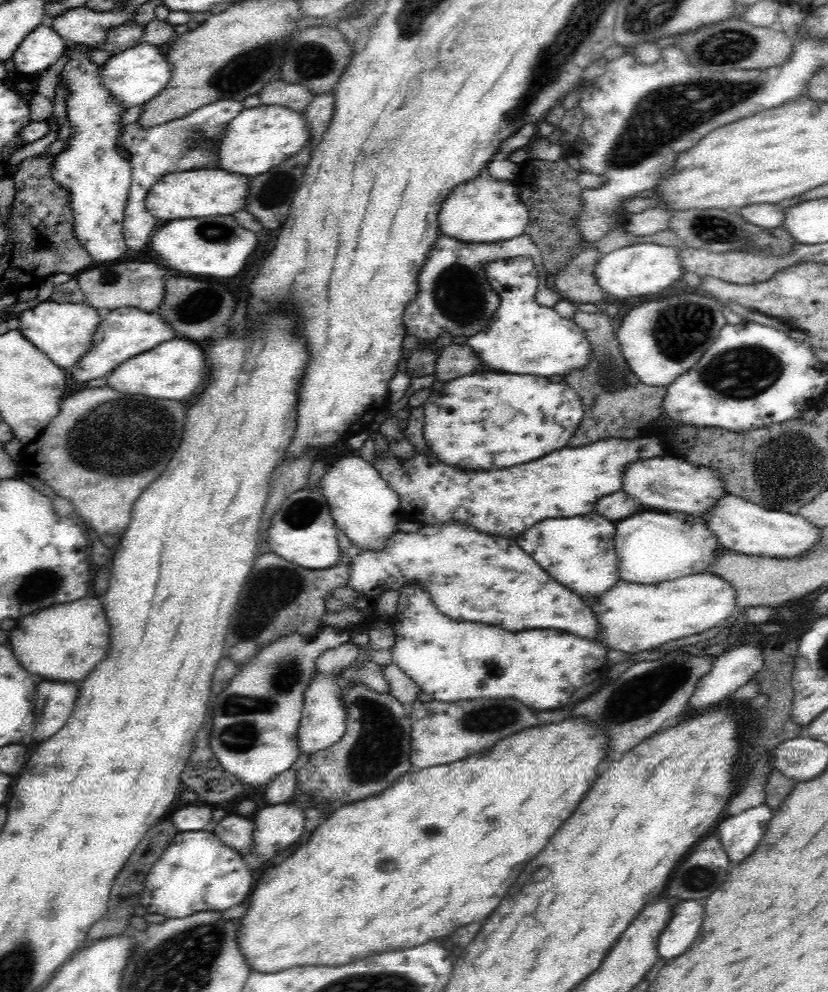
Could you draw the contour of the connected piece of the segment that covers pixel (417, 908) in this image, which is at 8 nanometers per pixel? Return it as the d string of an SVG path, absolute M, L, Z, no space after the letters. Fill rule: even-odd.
M564 720L560 724L536 726L524 730L522 734L504 738L500 744L494 746L494 750L473 754L445 765L425 769L415 768L403 774L390 788L383 790L378 798L374 796L338 806L318 830L313 830L310 840L304 846L298 845L296 852L290 858L286 858L278 866L268 868L258 880L254 892L249 895L250 908L246 910L246 916L240 918L240 934L236 940L240 952L244 954L246 965L250 970L262 974L276 974L294 966L342 966L372 956L368 952L394 952L394 950L414 948L430 940L436 940L440 936L448 936L470 922L486 918L508 894L510 884L516 882L516 878L524 872L526 864L534 860L540 850L544 850L550 836L560 828L560 824L566 818L572 816L572 810L576 810L580 798L592 786L594 776L600 773L596 770L601 768L600 762L606 758L606 742L608 739L602 729L592 728L582 720Z

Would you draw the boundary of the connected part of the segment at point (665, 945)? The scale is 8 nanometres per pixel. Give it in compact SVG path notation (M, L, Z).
M694 900L678 904L674 908L674 916L672 922L668 924L668 930L660 934L660 942L658 942L660 958L672 960L684 954L684 950L688 950L690 944L696 940L702 926L702 918L704 918L702 904Z

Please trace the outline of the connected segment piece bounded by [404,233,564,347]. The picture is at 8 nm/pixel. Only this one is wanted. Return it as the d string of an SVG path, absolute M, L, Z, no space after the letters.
M522 233L512 240L475 245L460 243L456 239L441 235L436 246L430 250L428 262L420 272L416 302L412 302L408 306L408 312L404 312L404 324L408 334L417 338L420 343L433 347L434 342L443 333L467 338L484 333L494 320L495 312L501 303L499 293L488 282L485 266L494 261L516 257L528 257L534 261L539 280L535 299L540 306L554 308L560 299L564 299L557 288L546 283L549 274L544 266L543 254L528 235Z

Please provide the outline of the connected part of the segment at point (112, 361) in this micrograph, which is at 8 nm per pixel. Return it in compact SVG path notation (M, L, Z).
M122 307L103 313L101 322L100 328L95 332L91 349L79 360L75 368L68 371L72 374L74 382L88 382L94 378L106 377L128 358L134 358L142 352L148 352L148 348L176 338L172 326L168 326L160 316L142 312L134 307Z

